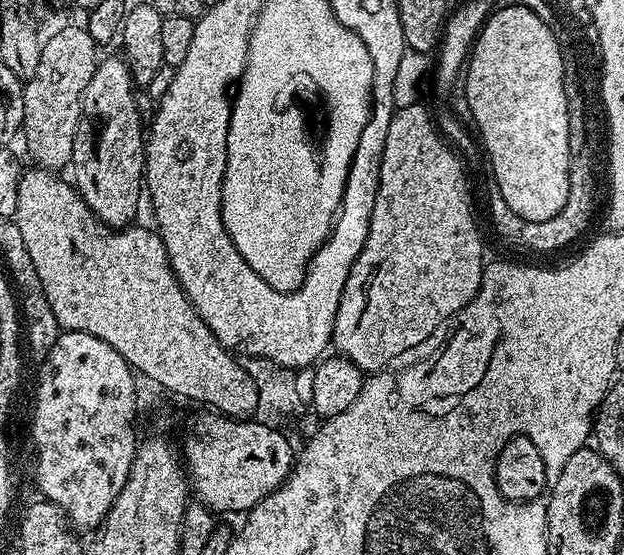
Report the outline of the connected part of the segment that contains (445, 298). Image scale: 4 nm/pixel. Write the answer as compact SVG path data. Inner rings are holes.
M419 104L395 109L392 124L388 124L388 140L384 144L384 160L380 164L380 188L376 192L376 208L372 208L368 240L364 240L364 248L360 252L360 256L356 256L356 264L352 264L352 268L348 272L348 280L344 284L344 296L340 298L340 308L336 308L333 349L341 357L352 360L352 364L356 364L363 372L385 370L391 365L390 361L393 358L398 358L405 352L406 346L418 346L421 342L426 341L429 343L439 333L443 324L449 322L455 314L460 313L474 299L480 288L484 247L481 246L478 238L474 238L474 225L470 222L470 214L466 214L466 194L462 194L462 179L468 174L458 163L459 155L444 141L442 134L436 129L435 119L432 114L430 118L430 114L424 106Z

